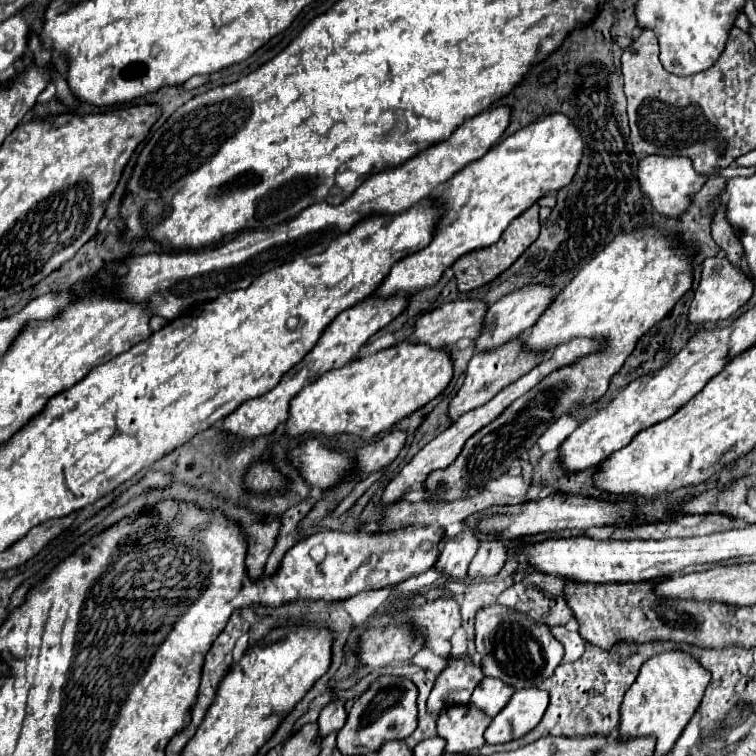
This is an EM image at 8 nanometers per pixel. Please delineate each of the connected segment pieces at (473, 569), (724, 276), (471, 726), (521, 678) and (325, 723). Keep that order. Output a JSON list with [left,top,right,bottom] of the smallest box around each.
[[469,542,507,578],[687,256,753,326],[437,704,491,754],[475,604,563,690],[317,698,347,738]]

